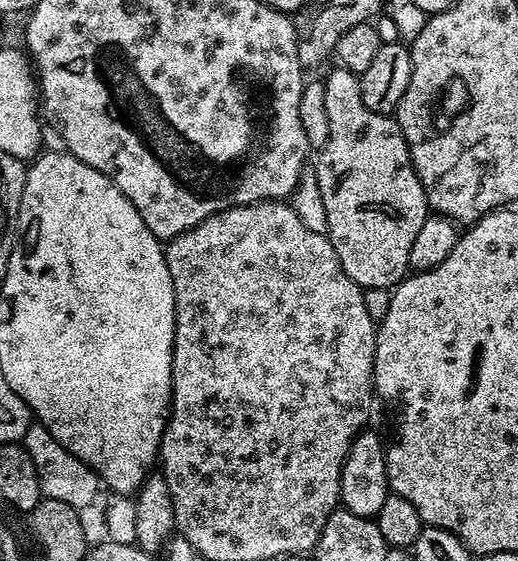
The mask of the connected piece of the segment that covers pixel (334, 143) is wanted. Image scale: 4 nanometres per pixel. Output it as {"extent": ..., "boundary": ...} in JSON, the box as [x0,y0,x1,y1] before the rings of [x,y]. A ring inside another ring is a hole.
{"extent":[316,67,428,290],"boundary":[[[334,67],[324,77],[324,109],[328,111],[330,130],[328,139],[320,146],[319,153],[322,154],[318,157],[316,172],[320,199],[324,199],[325,234],[329,237],[336,251],[336,259],[340,259],[340,267],[344,267],[348,279],[355,281],[361,289],[380,287],[393,290],[410,269],[408,251],[412,251],[412,243],[416,240],[420,227],[424,227],[428,206],[424,187],[410,161],[410,149],[406,146],[397,120],[366,106],[358,78],[359,74],[350,73],[341,67]]]}

